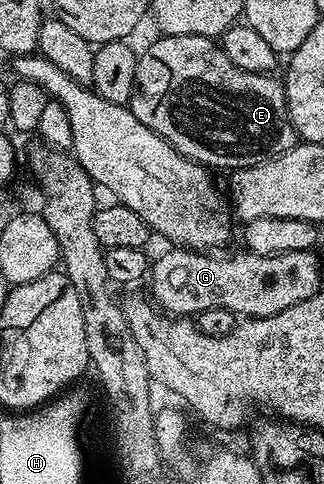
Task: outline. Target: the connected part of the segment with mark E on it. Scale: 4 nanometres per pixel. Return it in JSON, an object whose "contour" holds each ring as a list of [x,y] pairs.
{"contour":[[[161,35],[159,39],[154,41],[145,52],[141,51],[136,61],[136,89],[132,91],[130,107],[134,118],[138,118],[138,122],[142,122],[142,126],[154,130],[154,134],[158,134],[166,142],[170,142],[170,146],[174,146],[177,152],[181,152],[189,160],[195,160],[197,164],[205,165],[212,170],[217,170],[216,168],[228,168],[227,170],[249,168],[280,156],[298,143],[296,131],[290,122],[284,85],[275,75],[267,72],[251,72],[234,66],[234,62],[230,62],[230,58],[226,58],[224,49],[220,47],[219,43],[206,36]]]}

